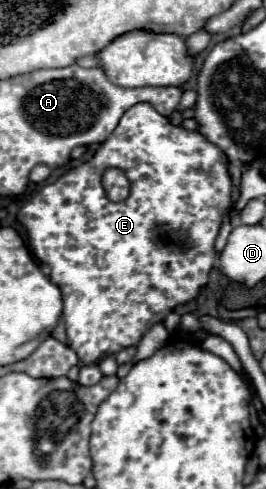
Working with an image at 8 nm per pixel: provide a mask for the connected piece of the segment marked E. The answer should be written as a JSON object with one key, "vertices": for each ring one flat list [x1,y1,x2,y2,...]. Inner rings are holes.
{"vertices":[[140,102,124,112,116,130,90,160,72,166,26,202,18,212,18,222,28,230,32,254,50,268,50,280,62,292,62,320,70,348,82,364,94,364,102,356,138,346,140,338,176,306,198,298,216,262,214,242,222,216,234,218,234,214,232,180,218,146,200,132,174,126,152,104],[108,168,124,170,130,180,130,196,122,202,108,200,104,192,102,176]]}

